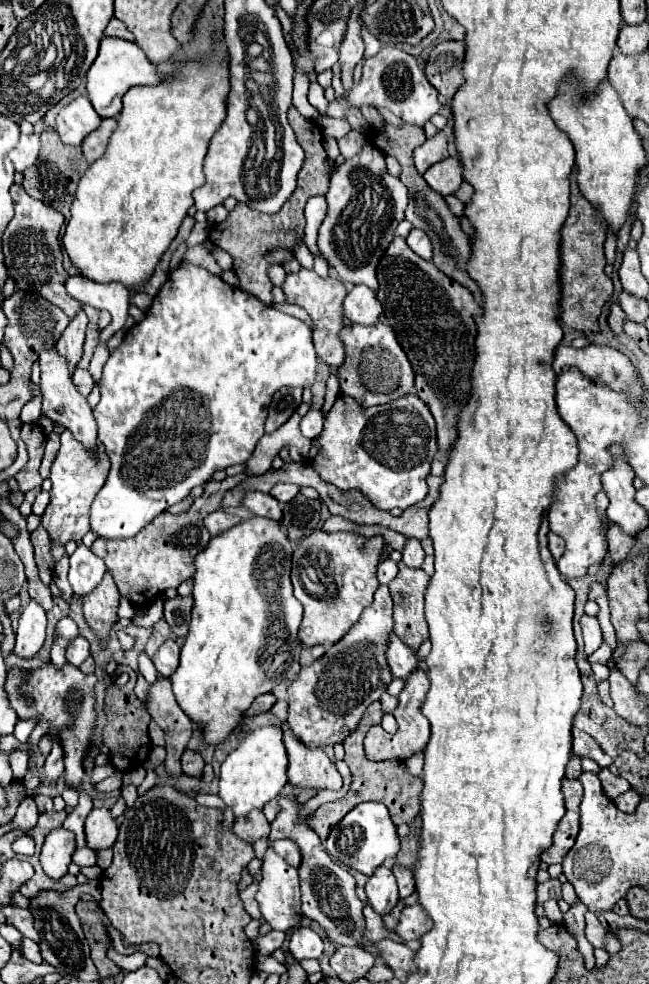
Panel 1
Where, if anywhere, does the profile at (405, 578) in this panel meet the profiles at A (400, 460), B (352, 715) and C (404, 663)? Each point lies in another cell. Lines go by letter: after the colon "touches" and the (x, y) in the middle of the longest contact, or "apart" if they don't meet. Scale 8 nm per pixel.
A: apart
B: touches (392, 607)
C: touches (403, 641)

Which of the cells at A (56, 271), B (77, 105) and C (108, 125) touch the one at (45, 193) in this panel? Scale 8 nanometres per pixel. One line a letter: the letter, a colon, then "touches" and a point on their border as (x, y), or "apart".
A: touches (41, 201)
B: touches (64, 142)
C: touches (82, 155)

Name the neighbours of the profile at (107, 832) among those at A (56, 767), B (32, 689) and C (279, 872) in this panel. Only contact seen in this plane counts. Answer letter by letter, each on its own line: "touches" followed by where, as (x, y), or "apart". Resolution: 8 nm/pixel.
A: apart
B: touches (84, 826)
C: apart

